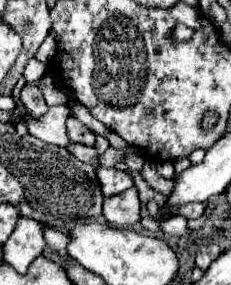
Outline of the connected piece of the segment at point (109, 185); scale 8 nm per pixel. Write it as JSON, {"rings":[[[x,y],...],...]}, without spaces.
{"rings":[[[99,167],[97,169],[97,177],[99,177],[99,185],[103,189],[103,197],[113,197],[123,193],[127,187],[133,187],[133,179],[117,169],[105,169]]]}

